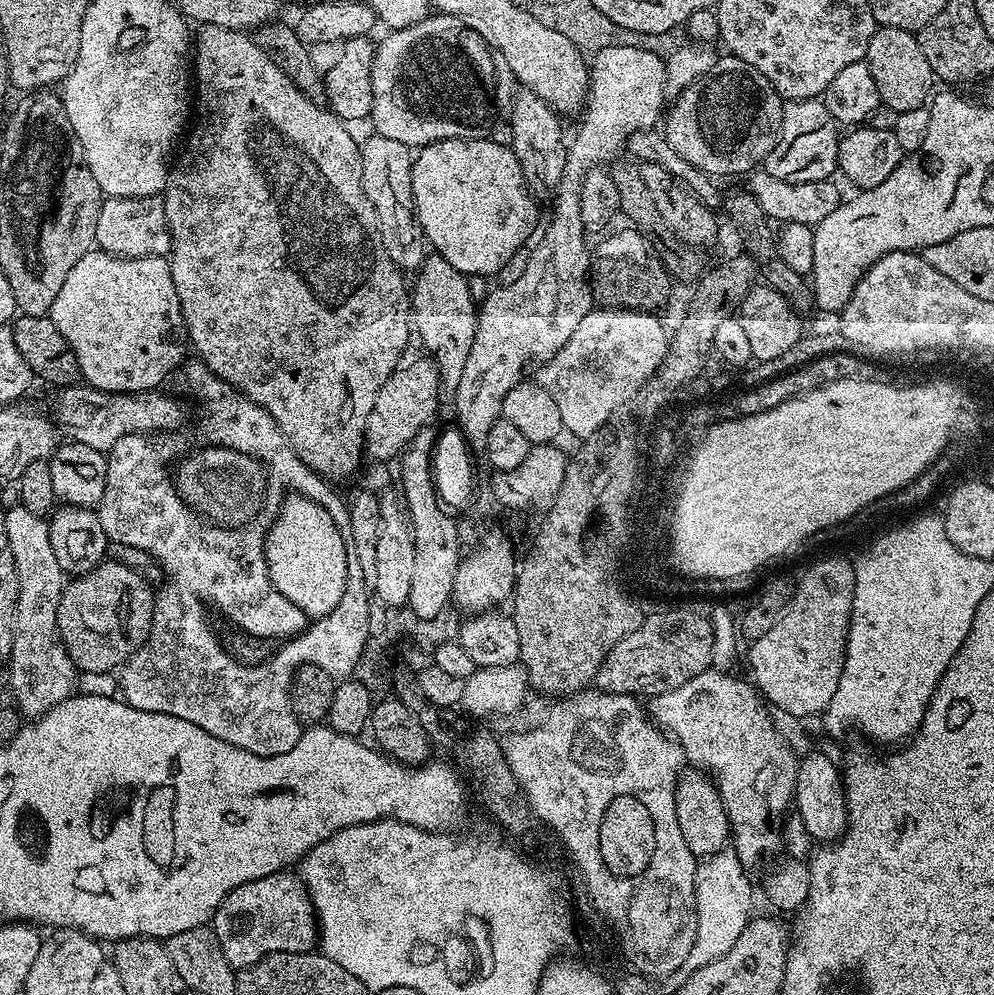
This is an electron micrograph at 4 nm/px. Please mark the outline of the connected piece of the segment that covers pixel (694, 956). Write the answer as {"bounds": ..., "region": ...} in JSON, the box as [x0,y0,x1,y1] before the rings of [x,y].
{"bounds":[688,850,753,969],"region":[[[723,850],[715,856],[709,856],[699,861],[696,870],[696,941],[688,955],[688,964],[693,969],[701,968],[722,958],[722,954],[729,952],[734,946],[734,942],[738,942],[742,930],[746,930],[753,912],[752,884],[744,872],[746,872],[746,866],[732,850]]]}

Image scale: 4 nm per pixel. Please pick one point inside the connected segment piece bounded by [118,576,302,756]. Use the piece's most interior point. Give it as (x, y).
(179, 671)

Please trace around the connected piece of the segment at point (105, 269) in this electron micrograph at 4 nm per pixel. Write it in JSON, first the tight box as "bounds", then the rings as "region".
{"bounds":[51,252,186,392],"region":[[[87,252],[58,290],[51,310],[54,326],[71,346],[74,358],[80,367],[83,383],[91,388],[107,392],[150,392],[160,384],[185,359],[186,333],[180,313],[178,290],[174,290],[174,278],[170,274],[168,260],[162,256],[112,256],[109,252]]]}

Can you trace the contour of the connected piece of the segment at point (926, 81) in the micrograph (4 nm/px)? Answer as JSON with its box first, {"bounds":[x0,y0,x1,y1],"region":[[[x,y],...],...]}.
{"bounds":[866,27,934,114],"region":[[[877,27],[876,33],[870,38],[866,63],[870,66],[870,74],[874,74],[874,82],[878,86],[881,104],[890,106],[890,110],[899,114],[906,110],[923,108],[929,103],[934,91],[934,77],[930,62],[926,62],[926,54],[922,54],[922,46],[917,33],[897,28]]]}

